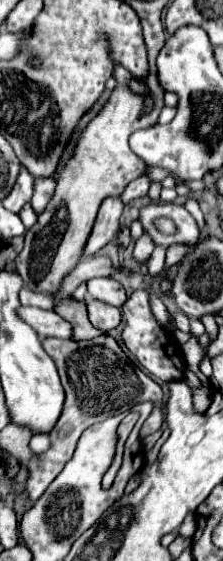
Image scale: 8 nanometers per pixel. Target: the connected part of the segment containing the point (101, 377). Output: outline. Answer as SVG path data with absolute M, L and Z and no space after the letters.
M107 336L104 343L99 343L99 347L92 347L94 345L93 341L76 342L72 339L47 338L43 341L43 349L57 365L61 385L65 389L65 405L57 427L49 433L51 449L41 453L39 461L29 461L27 465L31 473L27 483L27 493L31 501L37 501L49 487L49 483L61 473L65 463L73 457L81 433L89 425L115 415L117 411L121 411L121 407L125 409L143 401L153 403L153 411L149 415L149 435L155 433L163 423L163 391L159 383L155 383L147 373L143 373L135 363L131 363L131 359L123 353L123 349L113 337Z

